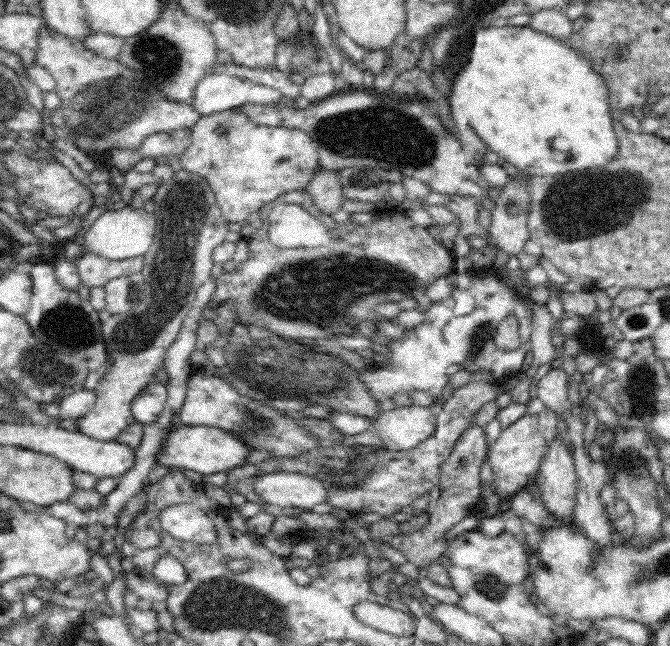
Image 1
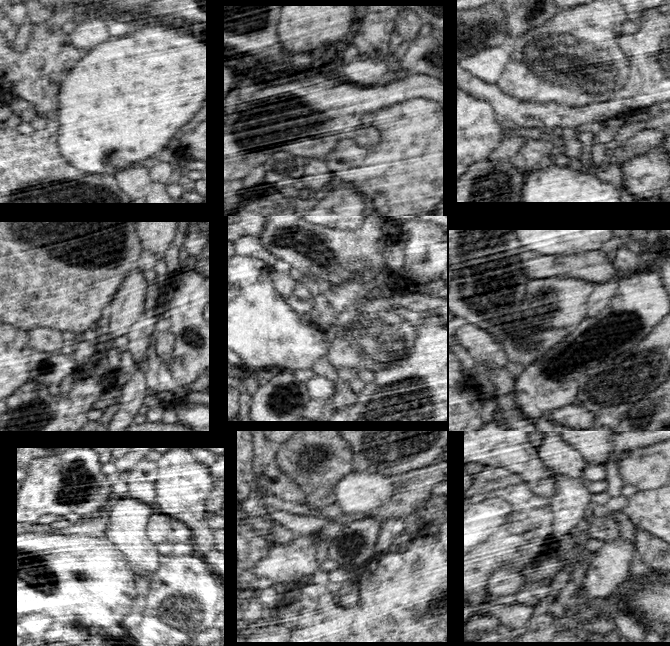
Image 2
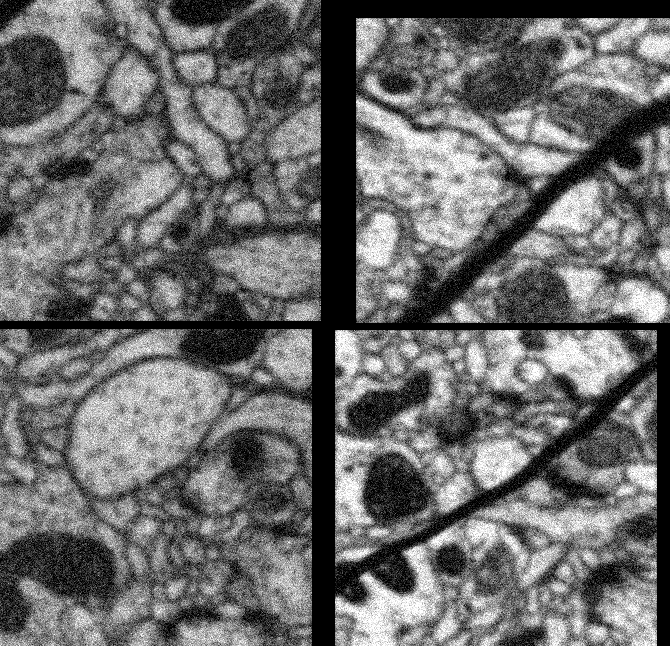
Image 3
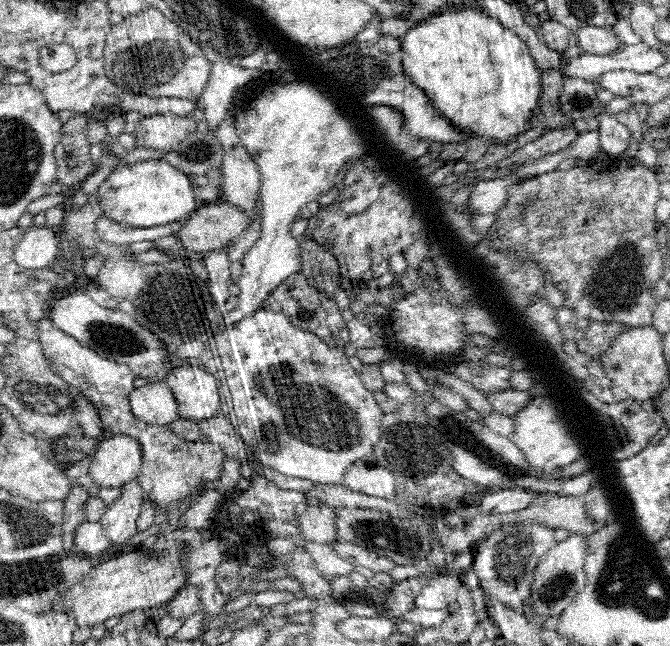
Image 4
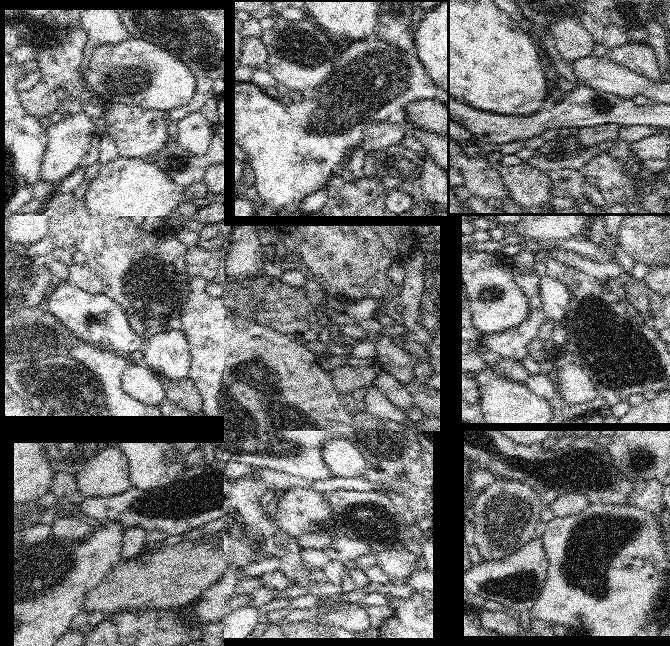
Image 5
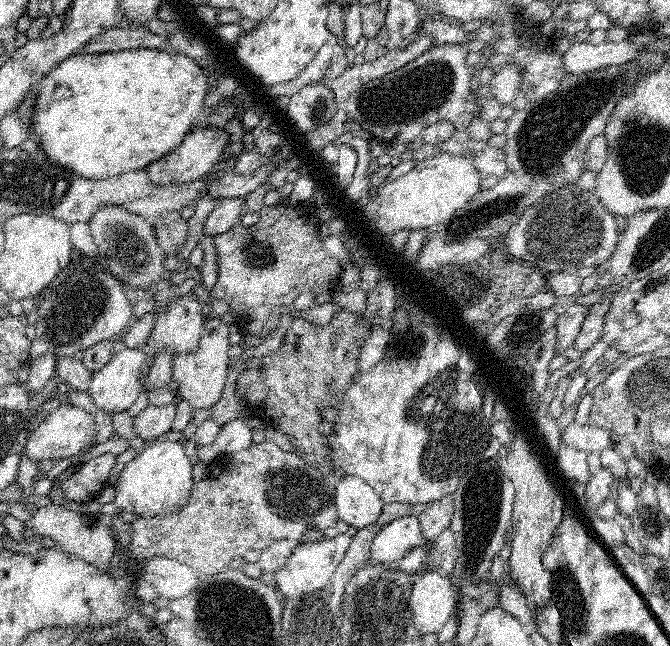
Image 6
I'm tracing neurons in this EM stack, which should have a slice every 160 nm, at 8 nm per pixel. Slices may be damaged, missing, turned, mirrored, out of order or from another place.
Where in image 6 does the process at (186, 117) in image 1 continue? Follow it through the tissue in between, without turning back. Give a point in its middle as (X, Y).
(68, 429)

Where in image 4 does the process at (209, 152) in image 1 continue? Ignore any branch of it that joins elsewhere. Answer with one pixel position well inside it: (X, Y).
(309, 134)

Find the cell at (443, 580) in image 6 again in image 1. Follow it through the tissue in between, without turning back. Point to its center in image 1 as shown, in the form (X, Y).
(179, 259)

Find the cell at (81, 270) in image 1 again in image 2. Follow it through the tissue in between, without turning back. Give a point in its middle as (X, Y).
(591, 266)

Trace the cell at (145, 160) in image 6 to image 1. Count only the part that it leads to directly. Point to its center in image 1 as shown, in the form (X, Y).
(539, 105)

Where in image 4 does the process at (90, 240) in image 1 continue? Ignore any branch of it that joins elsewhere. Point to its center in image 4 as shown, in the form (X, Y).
(147, 195)

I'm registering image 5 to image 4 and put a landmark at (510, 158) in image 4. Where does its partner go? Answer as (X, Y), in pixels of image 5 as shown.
(544, 152)

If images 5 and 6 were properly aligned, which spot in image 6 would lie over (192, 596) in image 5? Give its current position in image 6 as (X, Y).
(559, 512)

